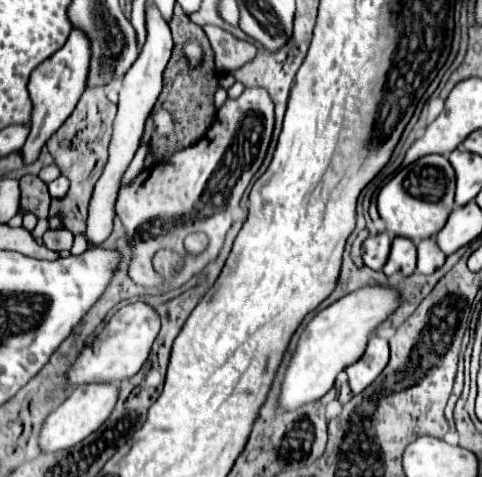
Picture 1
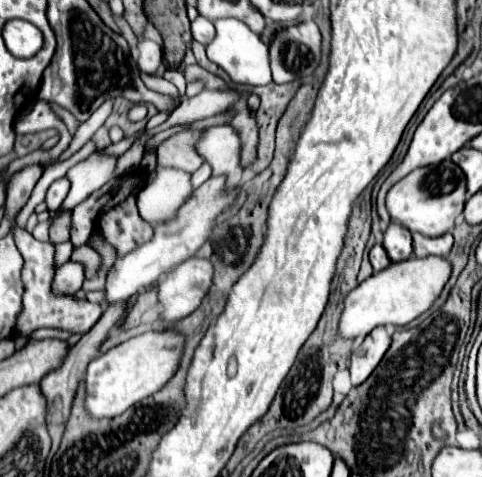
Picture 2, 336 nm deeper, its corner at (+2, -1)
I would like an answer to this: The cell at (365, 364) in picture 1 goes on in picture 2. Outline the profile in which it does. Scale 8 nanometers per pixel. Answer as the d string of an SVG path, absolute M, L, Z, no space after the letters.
M384 326L374 328L364 338L364 342L352 352L352 358L350 358L352 386L360 386L372 374L372 370L378 366L384 352L388 350L388 346L390 346L390 334L386 332Z

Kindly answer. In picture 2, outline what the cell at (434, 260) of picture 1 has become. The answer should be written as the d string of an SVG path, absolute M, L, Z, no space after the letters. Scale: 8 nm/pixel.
M412 234L412 238L414 238L414 256L418 258L426 258L426 256L446 258L452 250L452 234L444 234L438 238Z

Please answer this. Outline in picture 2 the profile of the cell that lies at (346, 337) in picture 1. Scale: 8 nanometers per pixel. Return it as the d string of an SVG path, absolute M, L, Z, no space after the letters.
M412 256L408 258L408 262L390 264L384 272L374 272L344 298L344 310L338 320L338 336L342 340L360 340L376 326L406 326L432 306L448 278L450 264L446 258Z

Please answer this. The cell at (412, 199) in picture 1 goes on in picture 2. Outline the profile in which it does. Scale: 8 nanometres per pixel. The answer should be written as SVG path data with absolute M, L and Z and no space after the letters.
M446 158L440 164L416 168L406 178L396 182L386 194L386 208L392 222L402 224L410 232L424 236L440 236L454 228L456 218L462 214L466 202L466 182L464 172Z

